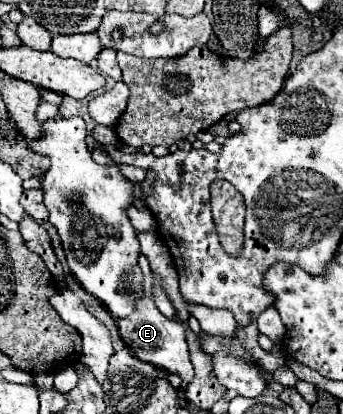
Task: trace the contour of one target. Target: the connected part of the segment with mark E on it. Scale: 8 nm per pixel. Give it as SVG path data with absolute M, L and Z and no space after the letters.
M152 298L140 300L136 304L136 312L124 320L118 320L118 330L122 340L128 344L128 350L150 364L156 364L168 372L176 372L184 382L190 382L194 378L194 366L190 362L188 342L186 342L186 326L178 320L168 320L160 314L160 310L154 306Z

